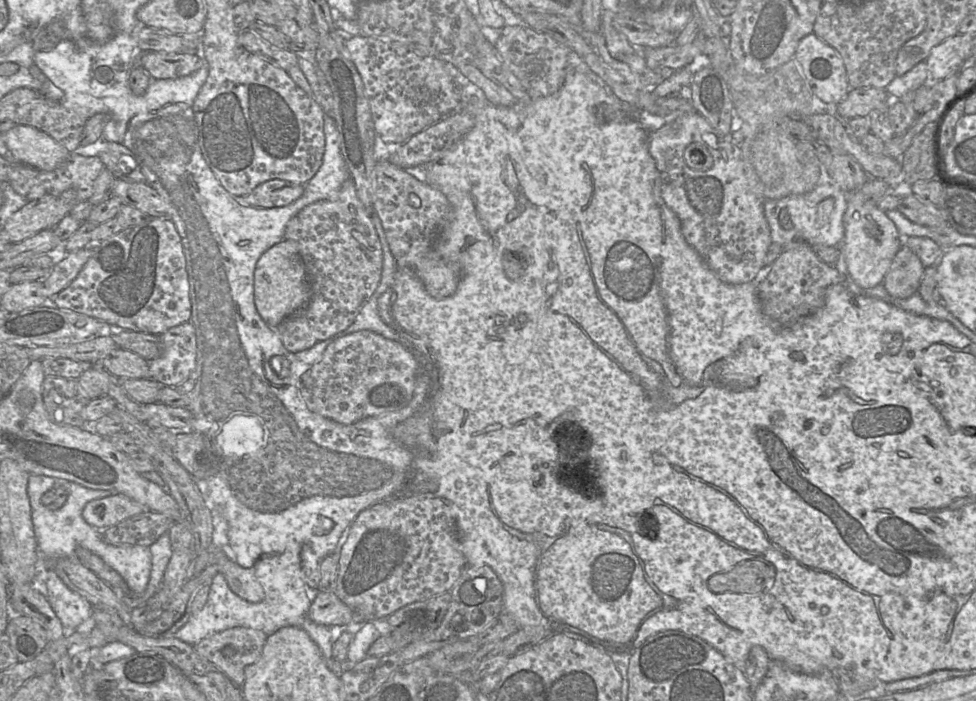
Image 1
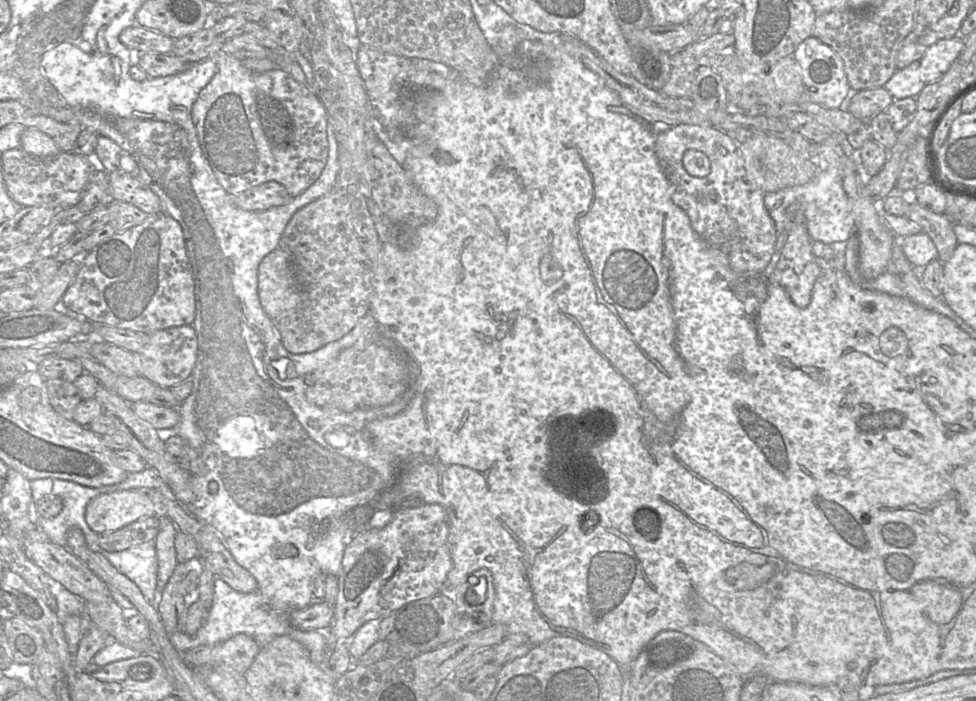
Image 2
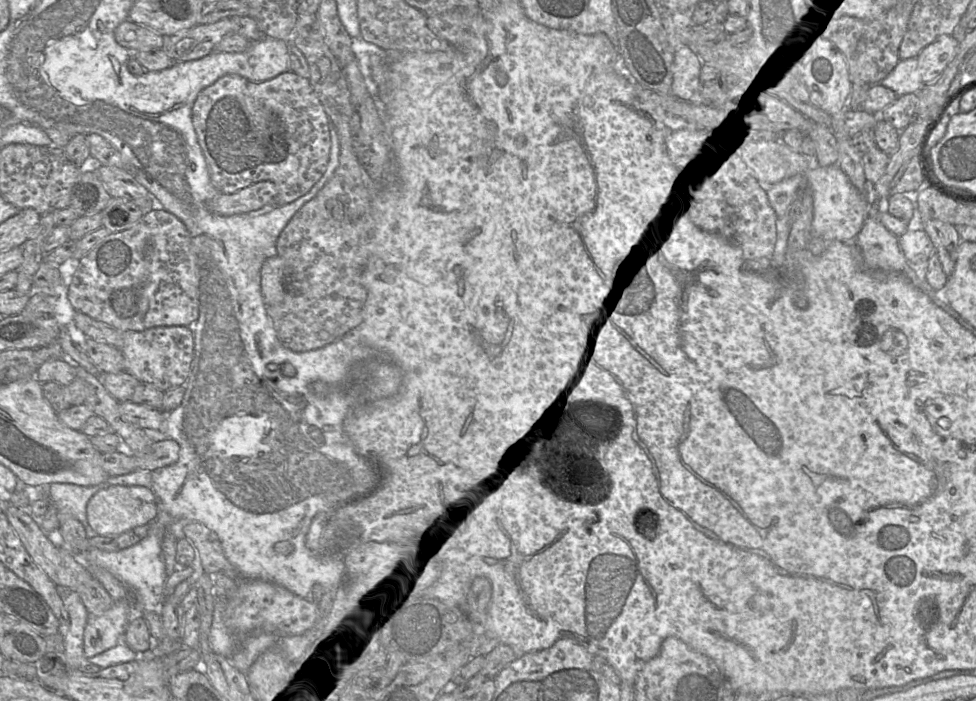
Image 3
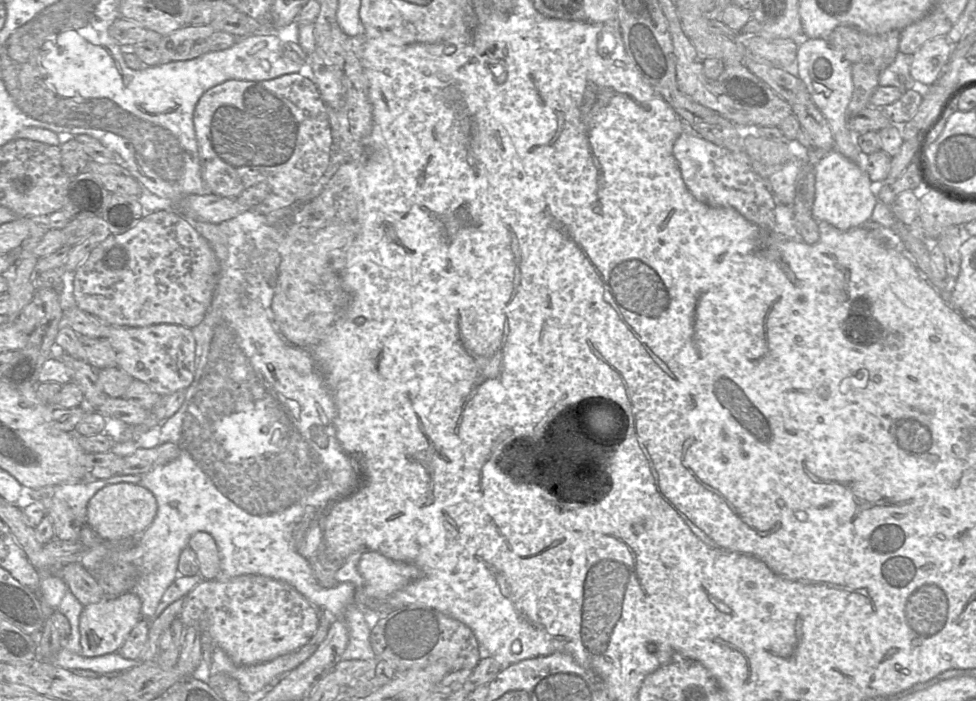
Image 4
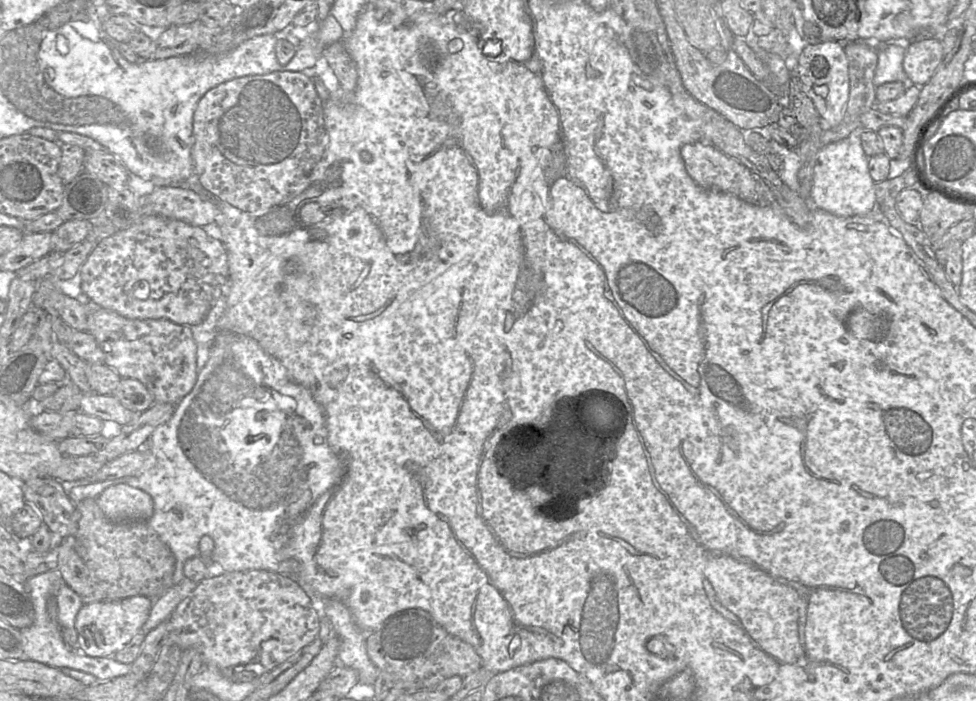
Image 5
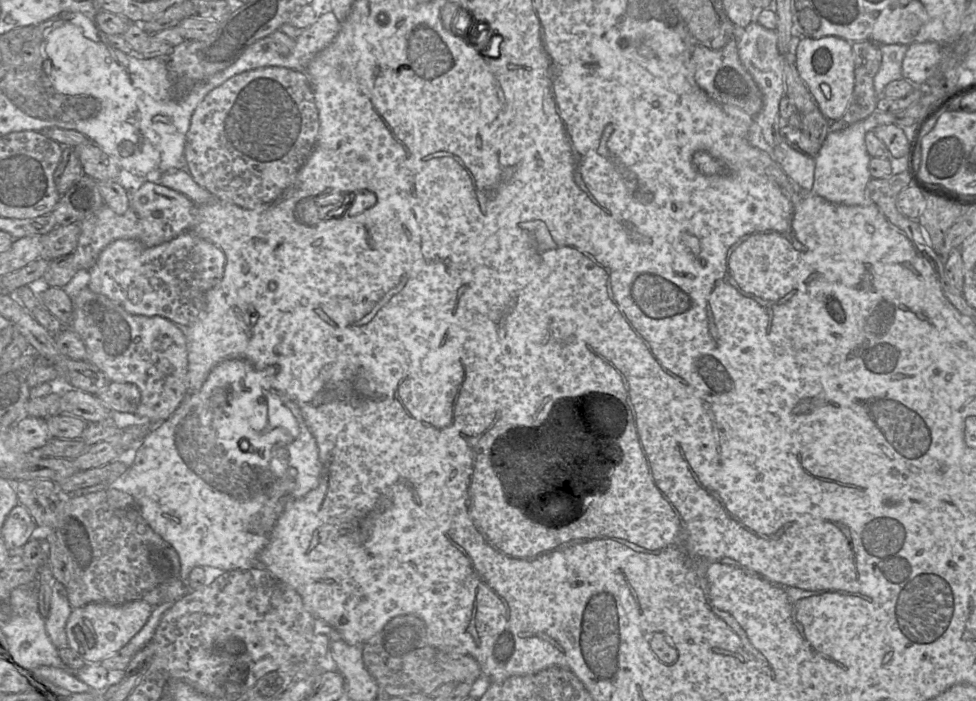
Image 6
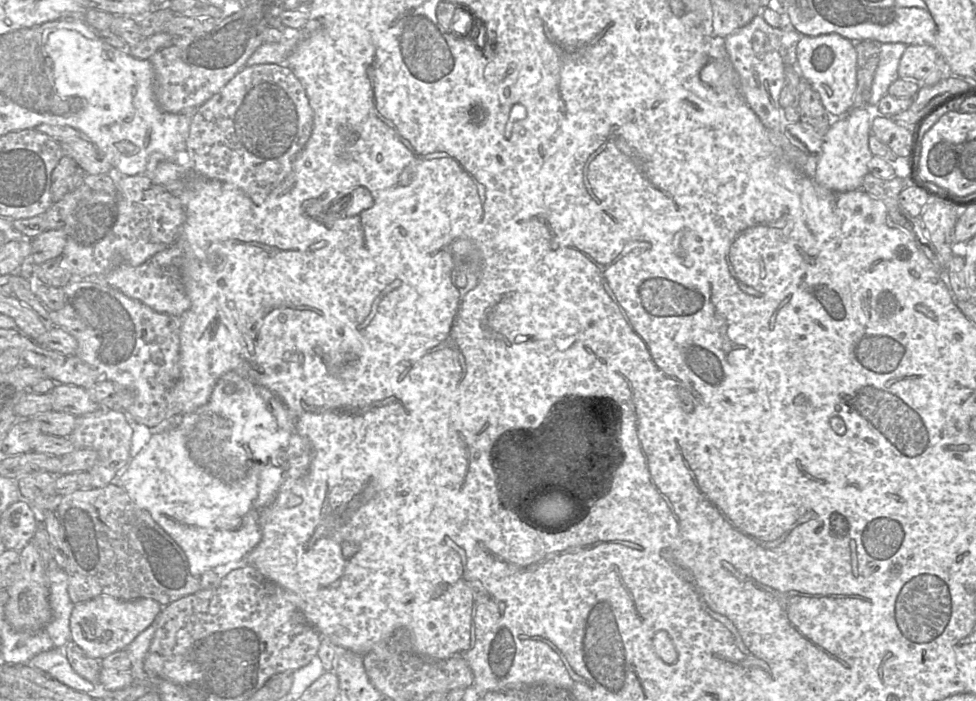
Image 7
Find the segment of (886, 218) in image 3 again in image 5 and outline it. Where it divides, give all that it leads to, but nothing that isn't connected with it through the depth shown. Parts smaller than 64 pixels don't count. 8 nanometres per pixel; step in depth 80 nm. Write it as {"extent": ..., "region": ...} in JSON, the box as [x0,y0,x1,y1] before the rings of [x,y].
{"extent":[810,129,884,218],"region":[[[855,129],[848,137],[823,146],[817,157],[810,198],[813,208],[822,209],[841,217],[871,214],[884,218],[876,201],[875,182],[869,168],[869,157],[863,150],[860,130]]]}

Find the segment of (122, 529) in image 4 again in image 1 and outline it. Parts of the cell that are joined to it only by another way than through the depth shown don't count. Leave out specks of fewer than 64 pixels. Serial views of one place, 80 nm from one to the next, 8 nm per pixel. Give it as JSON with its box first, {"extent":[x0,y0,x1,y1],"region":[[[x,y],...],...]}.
{"extent":[83,494,148,530],"region":[[[116,494],[94,499],[83,509],[83,518],[91,526],[104,530],[148,510],[126,495]]]}

